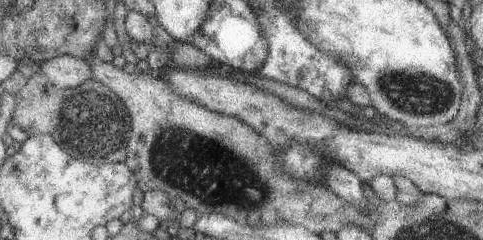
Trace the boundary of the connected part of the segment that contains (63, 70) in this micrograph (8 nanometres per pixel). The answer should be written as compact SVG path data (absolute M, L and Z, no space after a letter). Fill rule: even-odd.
M60 55L39 64L42 74L61 89L75 87L92 80L89 64L84 59Z

